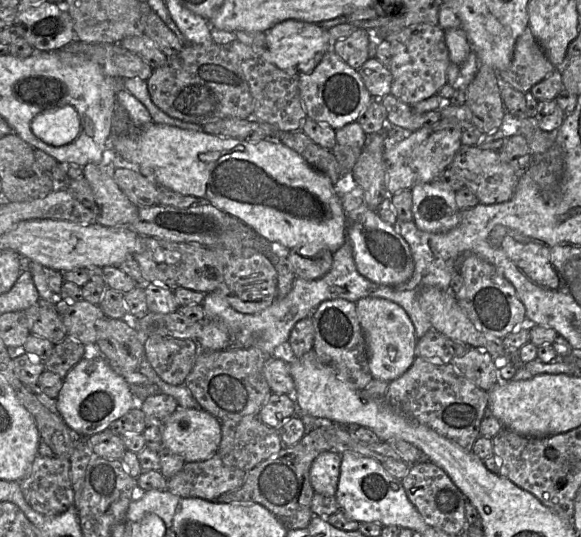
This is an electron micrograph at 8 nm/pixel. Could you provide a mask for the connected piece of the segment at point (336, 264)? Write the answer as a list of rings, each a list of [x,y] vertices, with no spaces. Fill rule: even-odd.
[[[346,233],[344,244],[333,254],[333,263],[327,274],[315,280],[296,277],[291,291],[284,298],[275,299],[264,310],[255,314],[238,312],[216,290],[205,294],[202,306],[204,319],[220,319],[225,323],[230,336],[229,348],[246,348],[242,343],[245,343],[253,333],[259,333],[260,338],[255,346],[273,357],[275,349],[288,341],[294,325],[301,319],[312,317],[315,309],[322,302],[345,299],[356,303],[359,299],[367,297],[386,299],[385,295],[395,295],[395,289],[400,287],[376,284],[358,272],[353,257],[353,247]]]

